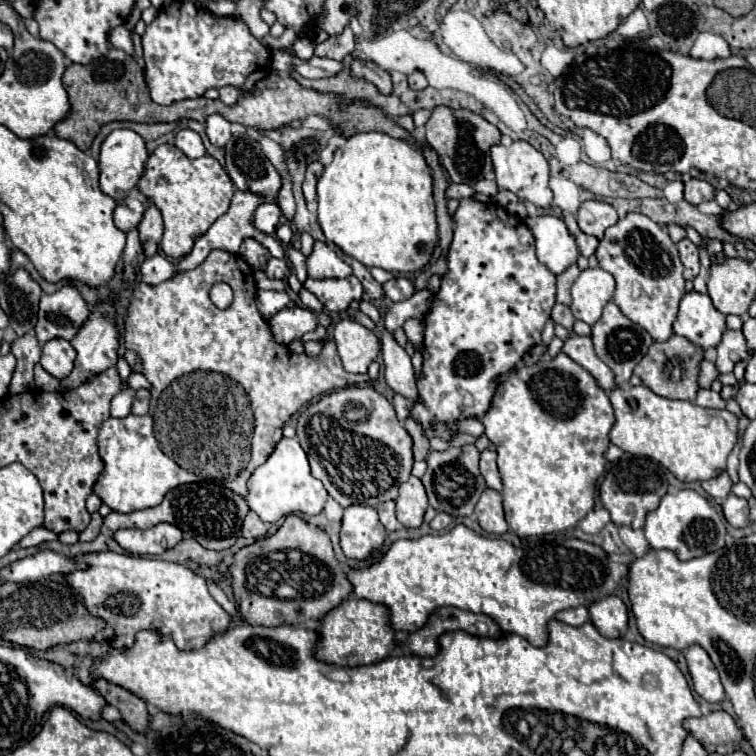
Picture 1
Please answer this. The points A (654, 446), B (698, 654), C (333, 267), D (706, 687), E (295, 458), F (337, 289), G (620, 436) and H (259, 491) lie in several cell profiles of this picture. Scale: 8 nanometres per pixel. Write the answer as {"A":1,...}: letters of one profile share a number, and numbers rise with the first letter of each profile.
{"A":1,"B":2,"C":3,"D":2,"E":4,"F":5,"G":1,"H":4}

